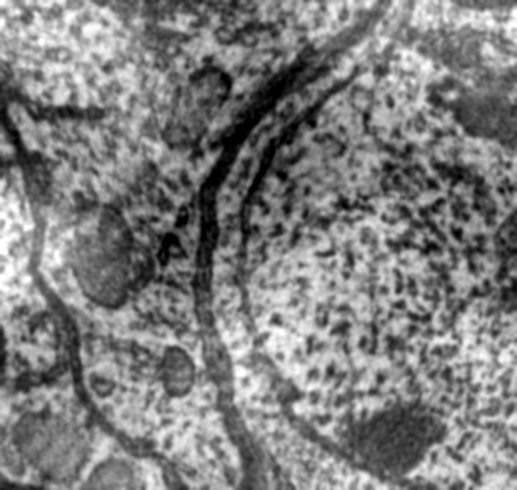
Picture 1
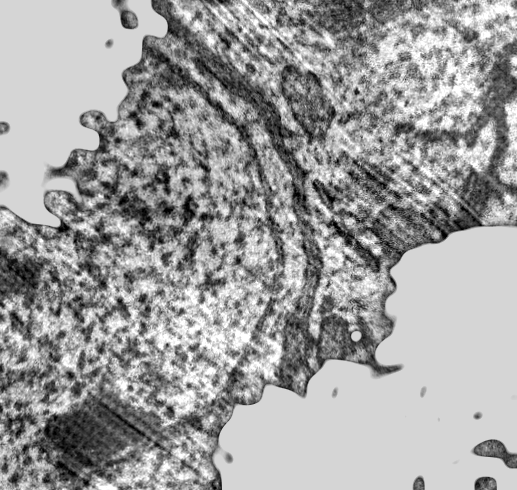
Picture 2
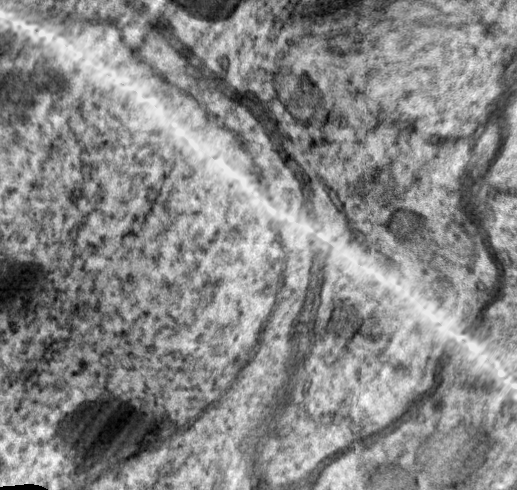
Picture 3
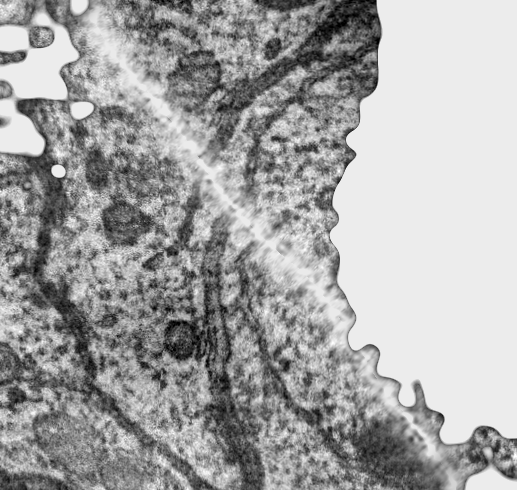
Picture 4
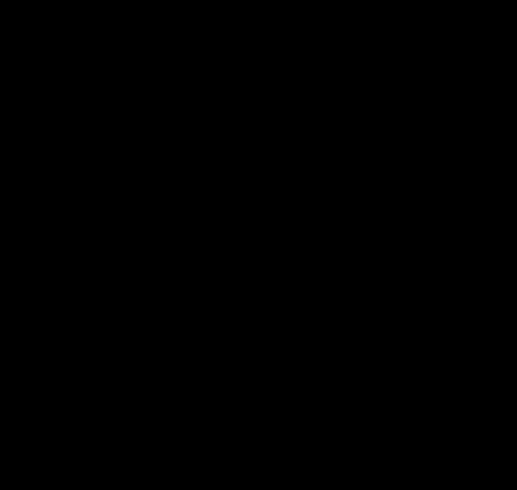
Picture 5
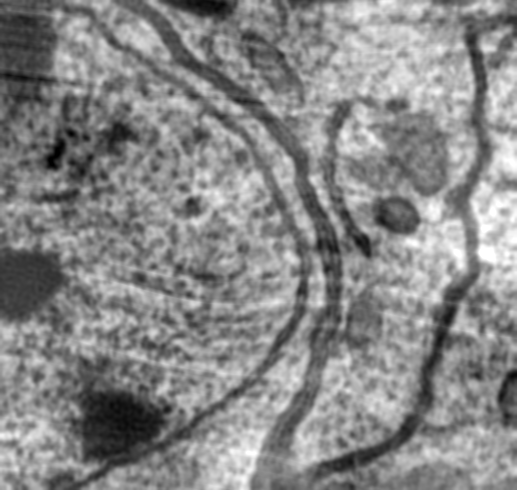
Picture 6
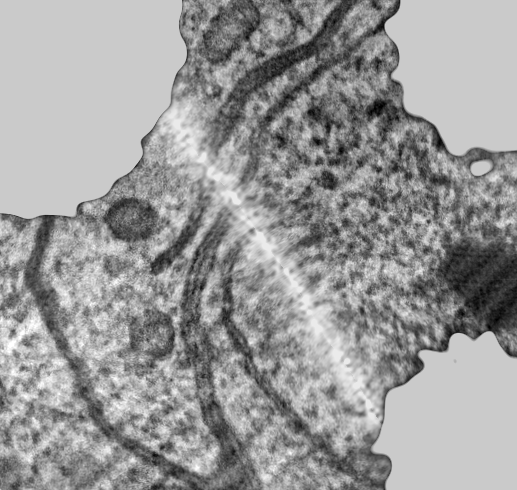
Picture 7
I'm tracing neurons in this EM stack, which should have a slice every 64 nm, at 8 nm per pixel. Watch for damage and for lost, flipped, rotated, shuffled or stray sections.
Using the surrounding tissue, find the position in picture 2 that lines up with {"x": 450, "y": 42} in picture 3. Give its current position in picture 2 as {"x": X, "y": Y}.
{"x": 429, "y": 44}

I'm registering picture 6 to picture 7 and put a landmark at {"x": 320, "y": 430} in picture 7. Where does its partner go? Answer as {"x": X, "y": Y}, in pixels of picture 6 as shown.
{"x": 204, "y": 407}

